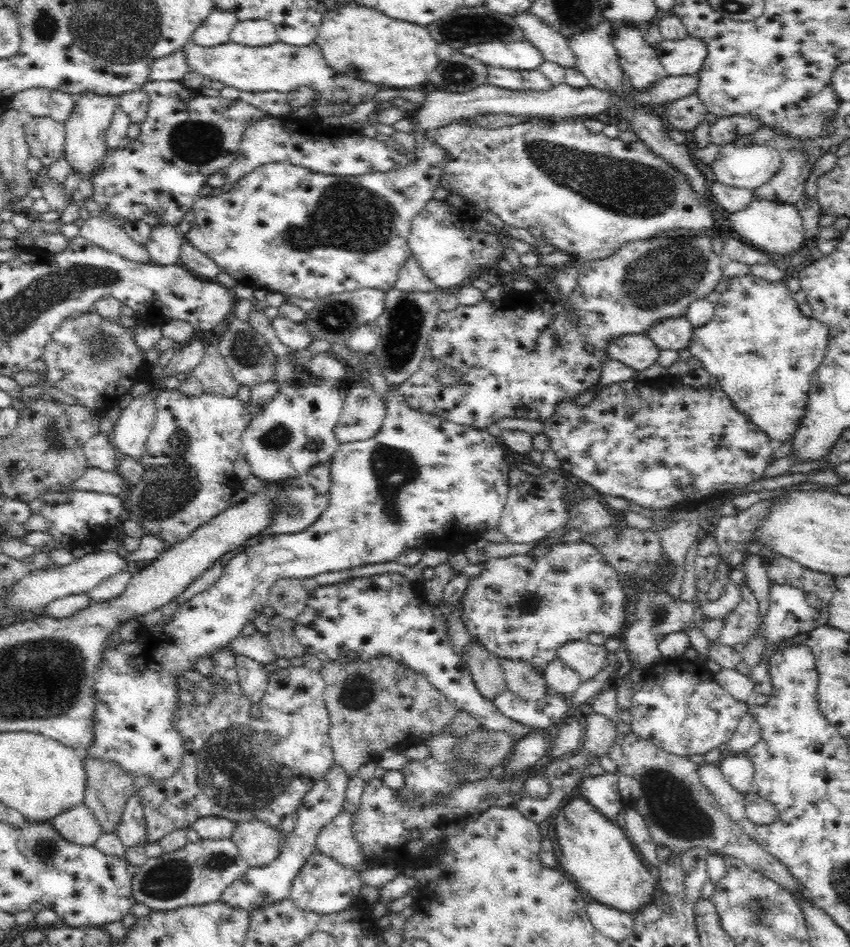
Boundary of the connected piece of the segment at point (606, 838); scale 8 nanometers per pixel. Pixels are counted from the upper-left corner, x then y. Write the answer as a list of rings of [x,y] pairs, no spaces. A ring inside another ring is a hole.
[[[569,797],[554,818],[554,830],[558,846],[560,846],[560,864],[571,880],[585,890],[586,897],[601,902],[604,905],[614,907],[618,910],[632,914],[638,909],[652,902],[654,894],[654,881],[649,872],[641,864],[640,858],[634,852],[630,841],[624,832],[612,819],[604,816],[604,813],[597,811],[592,804],[588,803],[584,797]]]

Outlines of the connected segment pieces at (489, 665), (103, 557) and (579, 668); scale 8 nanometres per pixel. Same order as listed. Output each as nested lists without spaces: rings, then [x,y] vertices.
[[[470,638],[470,642],[466,644],[464,655],[476,687],[482,696],[493,702],[493,698],[505,690],[497,658],[474,638]]]
[[[94,550],[81,558],[76,558],[70,565],[48,566],[44,570],[31,573],[24,581],[16,584],[11,589],[7,597],[7,606],[19,608],[21,613],[25,611],[35,612],[37,609],[45,609],[56,598],[64,598],[64,596],[70,596],[70,594],[82,594],[82,592],[88,593],[98,584],[104,583],[104,580],[109,580],[109,578],[127,571],[133,572],[133,565],[120,557],[117,551]]]
[[[586,639],[572,640],[560,645],[556,650],[556,659],[570,665],[585,681],[590,680],[604,666],[607,653],[603,645],[595,646]]]

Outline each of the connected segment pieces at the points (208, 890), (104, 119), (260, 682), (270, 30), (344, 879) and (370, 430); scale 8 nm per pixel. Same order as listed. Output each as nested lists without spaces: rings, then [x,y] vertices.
[[[202,840],[186,844],[184,848],[165,853],[160,858],[150,858],[144,866],[137,869],[132,878],[132,893],[138,903],[144,903],[152,911],[168,912],[189,906],[204,906],[220,901],[222,892],[235,880],[238,880],[250,866],[240,857],[238,849],[232,840]]]
[[[80,92],[75,96],[72,112],[68,120],[63,123],[65,129],[64,151],[68,163],[81,175],[92,176],[100,164],[100,160],[106,156],[106,145],[104,145],[104,134],[106,128],[113,120],[113,113],[117,108],[117,96],[112,94],[97,94],[96,92]]]
[[[236,655],[235,665],[244,695],[252,700],[252,703],[258,704],[266,694],[269,674],[260,663],[244,656]]]
[[[267,20],[236,21],[228,40],[248,47],[261,47],[278,41],[276,27]]]
[[[317,851],[308,856],[304,866],[300,867],[292,879],[289,896],[304,911],[328,914],[340,912],[346,905],[358,900],[361,886],[356,867],[343,866],[334,858]]]
[[[352,381],[348,387],[343,404],[343,411],[334,430],[340,444],[360,443],[380,432],[385,418],[385,402],[382,397],[371,388],[363,388],[359,382]]]

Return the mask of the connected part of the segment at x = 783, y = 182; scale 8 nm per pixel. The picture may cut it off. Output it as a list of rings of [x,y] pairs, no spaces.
[[[787,150],[780,170],[766,184],[757,188],[753,195],[790,204],[797,203],[804,197],[804,186],[812,170],[804,151]]]

